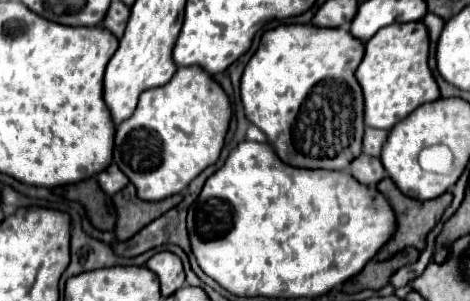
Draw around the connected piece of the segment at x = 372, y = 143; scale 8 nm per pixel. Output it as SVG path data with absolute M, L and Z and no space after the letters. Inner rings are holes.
M366 127L366 133L364 133L364 153L372 155L372 157L380 157L380 151L382 151L382 145L386 143L386 139L388 139L388 131Z

